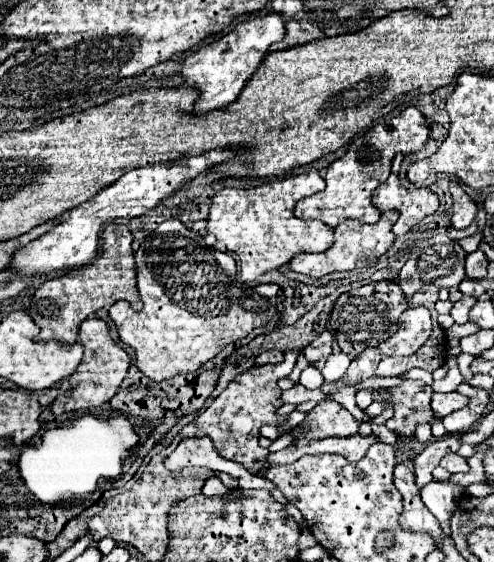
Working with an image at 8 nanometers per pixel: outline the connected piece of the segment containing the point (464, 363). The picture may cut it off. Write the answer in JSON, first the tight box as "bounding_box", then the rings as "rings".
{"bounding_box":[457,352,474,382],"rings":[[[461,352],[457,356],[458,368],[465,382],[468,382],[474,376],[473,373],[470,371],[470,363],[473,361],[473,359],[474,359],[474,356],[463,352]]]}

